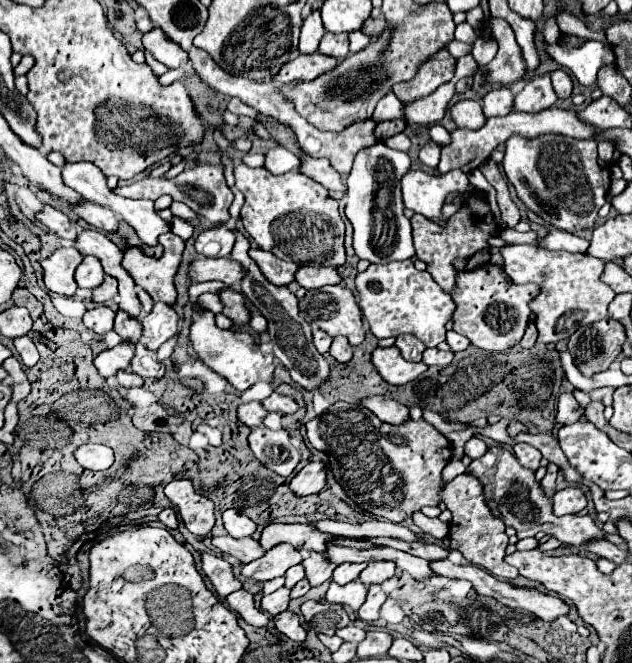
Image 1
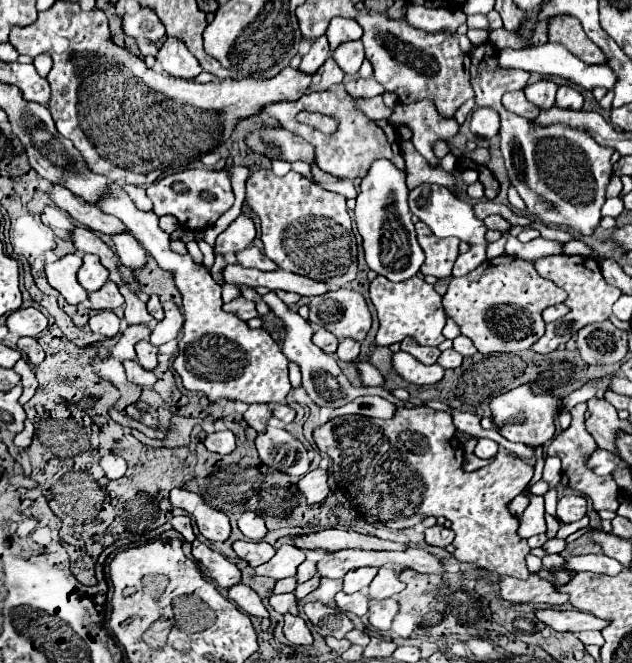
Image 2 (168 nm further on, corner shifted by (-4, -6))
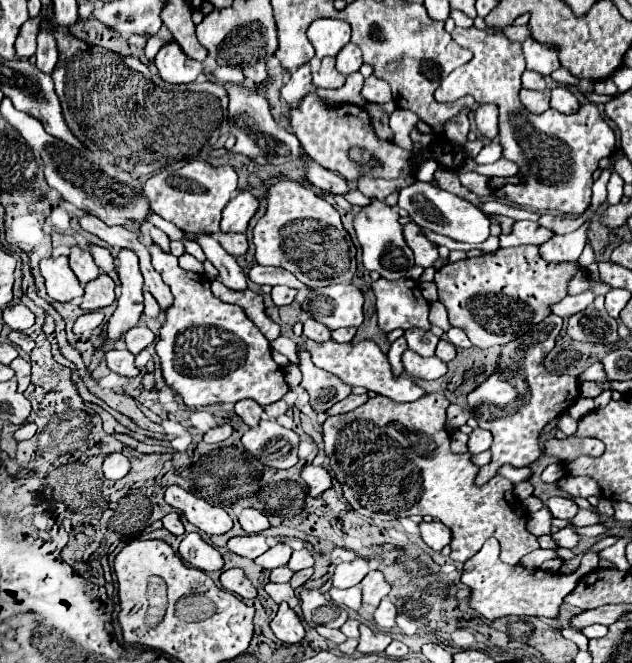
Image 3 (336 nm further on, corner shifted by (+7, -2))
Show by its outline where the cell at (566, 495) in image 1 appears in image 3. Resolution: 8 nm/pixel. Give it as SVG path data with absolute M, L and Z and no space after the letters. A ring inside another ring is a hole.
M564 495L550 497L550 501L548 501L548 509L550 509L552 517L566 519L566 521L570 521L570 519L578 513L578 505L576 505L570 497L564 497Z

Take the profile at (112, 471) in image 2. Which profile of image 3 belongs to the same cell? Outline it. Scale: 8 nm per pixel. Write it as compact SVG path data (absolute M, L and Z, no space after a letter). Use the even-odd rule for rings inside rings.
M110 453L104 457L102 471L108 479L122 479L130 471L130 461L122 453Z

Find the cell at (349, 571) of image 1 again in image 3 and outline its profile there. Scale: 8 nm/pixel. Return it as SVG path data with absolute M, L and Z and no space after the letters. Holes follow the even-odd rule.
M354 559L350 563L340 563L340 565L336 565L332 585L338 587L338 589L354 587L366 577L366 573L368 573L366 559Z

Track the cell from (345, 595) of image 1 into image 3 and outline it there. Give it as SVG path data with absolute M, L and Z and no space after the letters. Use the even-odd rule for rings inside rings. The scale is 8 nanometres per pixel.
M356 585L356 587L350 587L350 589L336 589L336 587L332 587L330 589L330 597L332 597L332 601L334 601L334 605L338 605L338 607L350 607L350 609L354 609L354 611L358 611L360 609L360 599L362 599L362 595L360 595L360 587Z

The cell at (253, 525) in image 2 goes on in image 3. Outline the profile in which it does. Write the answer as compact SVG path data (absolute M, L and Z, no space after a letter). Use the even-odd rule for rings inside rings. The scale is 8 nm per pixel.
M244 509L240 513L238 521L240 521L240 525L242 525L242 529L246 533L260 533L260 531L264 531L264 529L270 527L268 519L260 511L256 511L256 509Z

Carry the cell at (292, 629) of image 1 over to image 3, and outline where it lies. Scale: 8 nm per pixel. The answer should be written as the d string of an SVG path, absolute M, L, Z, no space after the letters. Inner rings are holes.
M286 603L280 605L280 609L278 609L276 617L272 619L270 627L272 627L274 635L282 643L288 643L288 645L302 641L302 637L304 637L304 627L302 627L298 615Z

